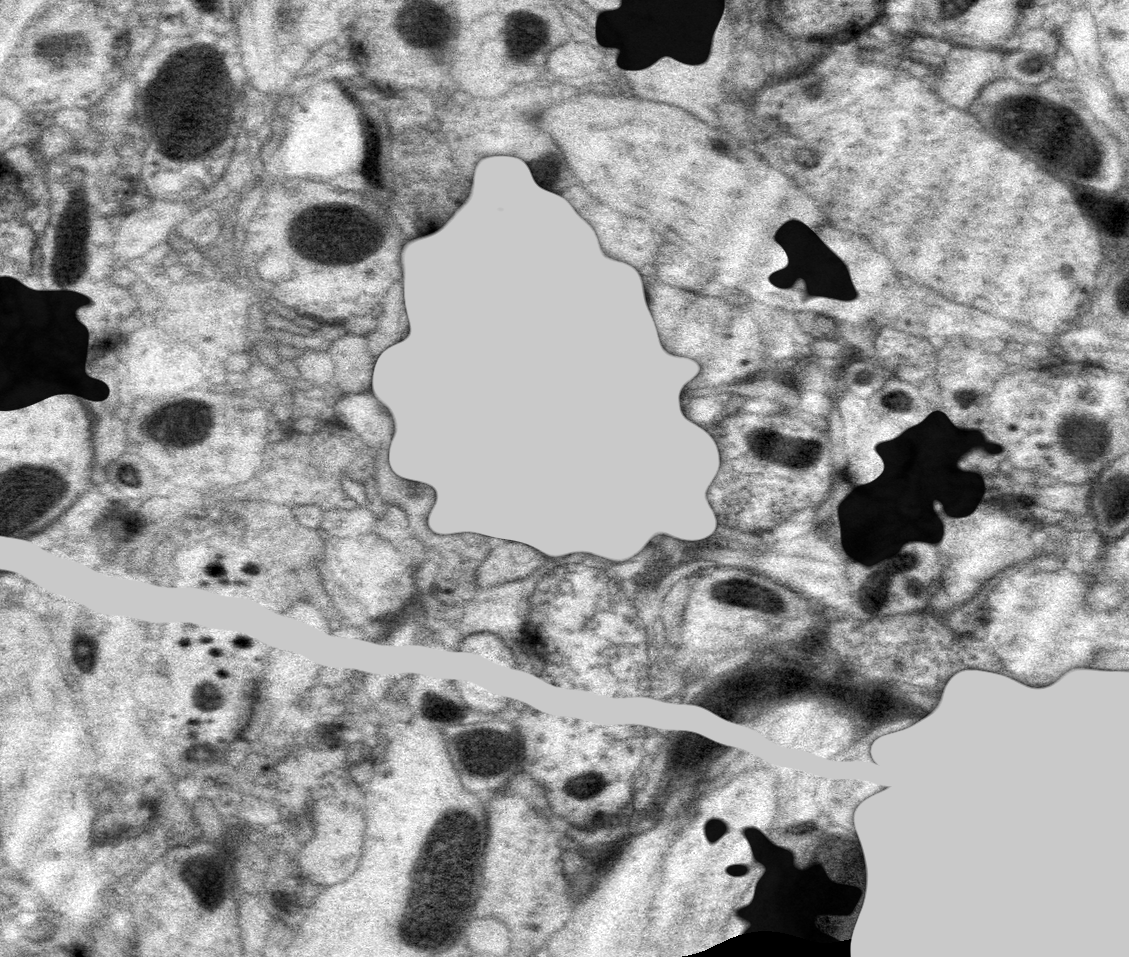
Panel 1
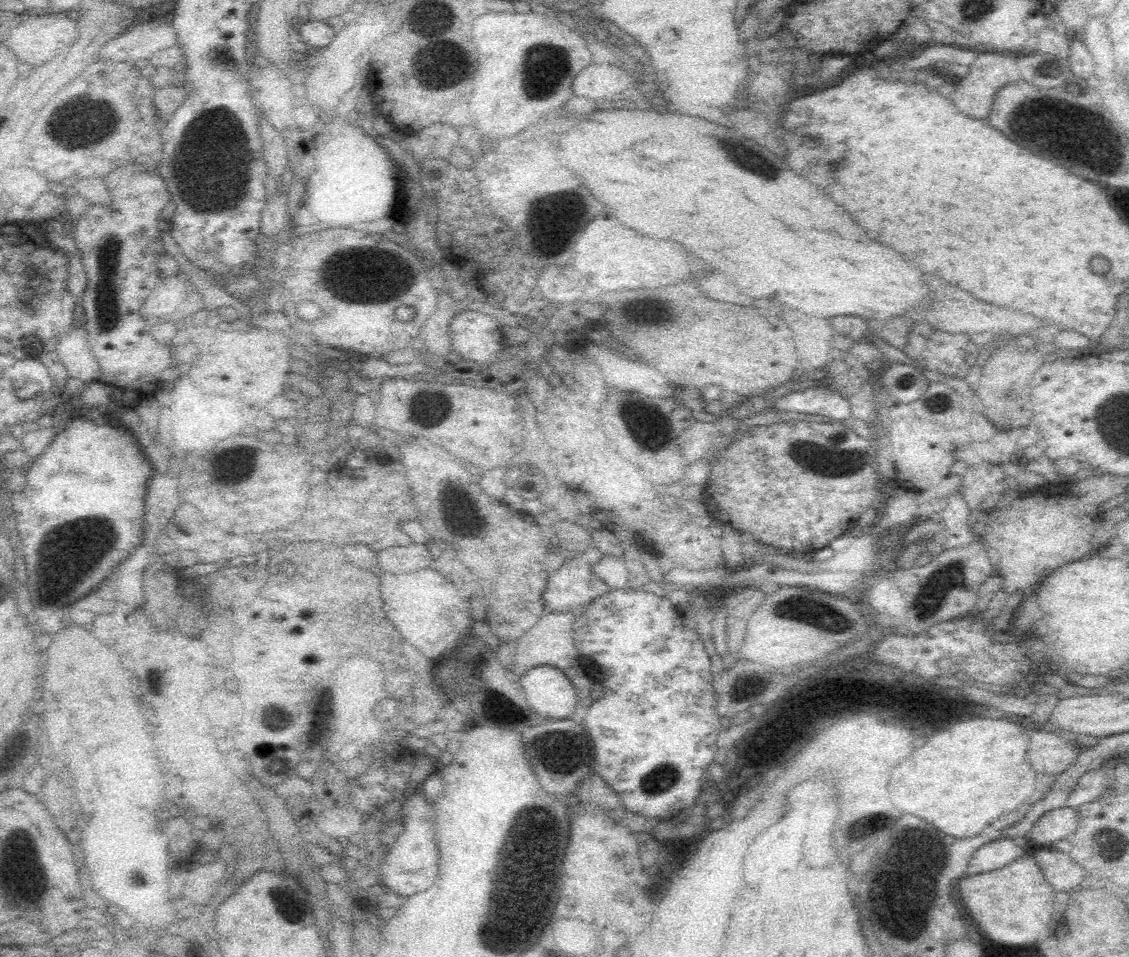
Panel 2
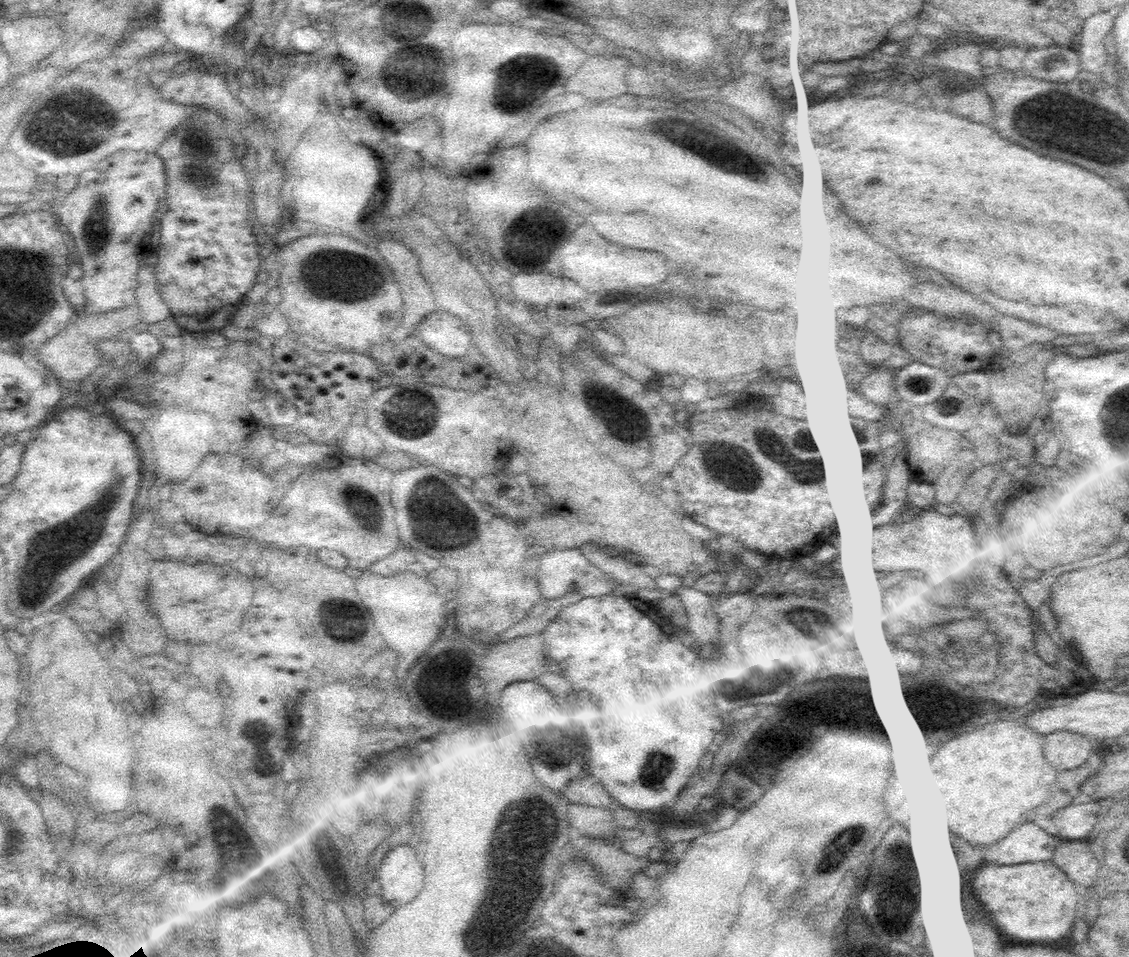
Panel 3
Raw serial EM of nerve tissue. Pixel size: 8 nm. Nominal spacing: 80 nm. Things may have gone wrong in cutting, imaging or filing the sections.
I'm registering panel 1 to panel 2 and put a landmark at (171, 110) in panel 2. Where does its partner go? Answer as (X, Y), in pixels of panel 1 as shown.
(153, 43)

